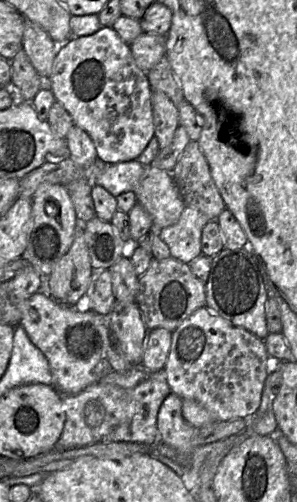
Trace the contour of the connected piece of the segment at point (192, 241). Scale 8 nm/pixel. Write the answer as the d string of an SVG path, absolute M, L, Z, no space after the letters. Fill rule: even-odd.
M186 206L176 224L153 231L167 244L171 257L188 264L202 255L202 231L209 221L201 211Z

